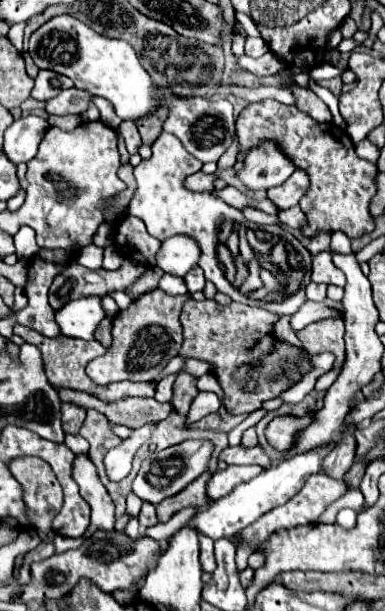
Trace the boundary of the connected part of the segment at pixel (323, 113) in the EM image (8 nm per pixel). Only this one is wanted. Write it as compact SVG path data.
M296 84L290 86L294 96L296 96L296 108L310 114L318 122L332 122L332 114L328 106L310 90L310 88L300 88Z

